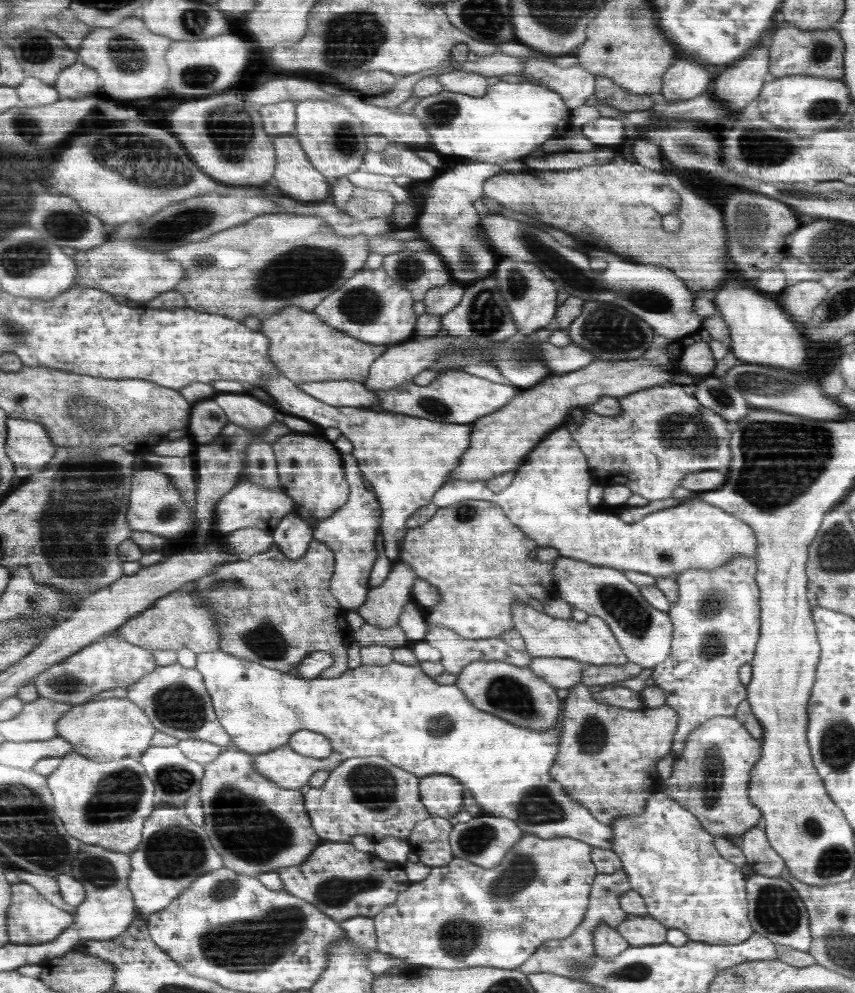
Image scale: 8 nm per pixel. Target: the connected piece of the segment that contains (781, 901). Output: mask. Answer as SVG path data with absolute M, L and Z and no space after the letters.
M746 876L748 911L754 932L765 935L775 944L791 946L807 952L812 946L813 936L809 926L809 913L805 901L793 888L793 884L782 877Z

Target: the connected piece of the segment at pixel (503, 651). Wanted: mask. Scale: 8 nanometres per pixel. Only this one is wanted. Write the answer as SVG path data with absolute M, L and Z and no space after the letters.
M428 626L423 639L441 653L442 666L446 672L458 675L464 666L478 660L504 661L526 667L532 661L527 651L514 650L501 637L491 639L468 639L444 626Z

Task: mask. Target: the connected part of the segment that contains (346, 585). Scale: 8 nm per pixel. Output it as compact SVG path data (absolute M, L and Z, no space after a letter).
M345 456L346 478L349 478L352 491L350 498L332 517L326 518L320 525L313 528L314 539L332 548L336 555L336 568L330 588L338 602L347 610L364 605L364 600L368 600L366 592L372 590L368 586L368 576L378 558L376 540L380 534L380 522L383 522L383 518L380 516L384 513L383 510L380 510L381 501L376 500L374 492L366 486L356 462L357 460L353 456Z

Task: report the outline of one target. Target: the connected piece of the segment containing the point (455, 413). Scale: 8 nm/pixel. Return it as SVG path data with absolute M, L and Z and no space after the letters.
M446 371L426 386L418 386L410 381L391 389L374 389L373 393L378 400L376 406L380 406L384 411L430 419L432 422L465 425L503 409L520 391L512 384L492 382L490 379L463 371Z

